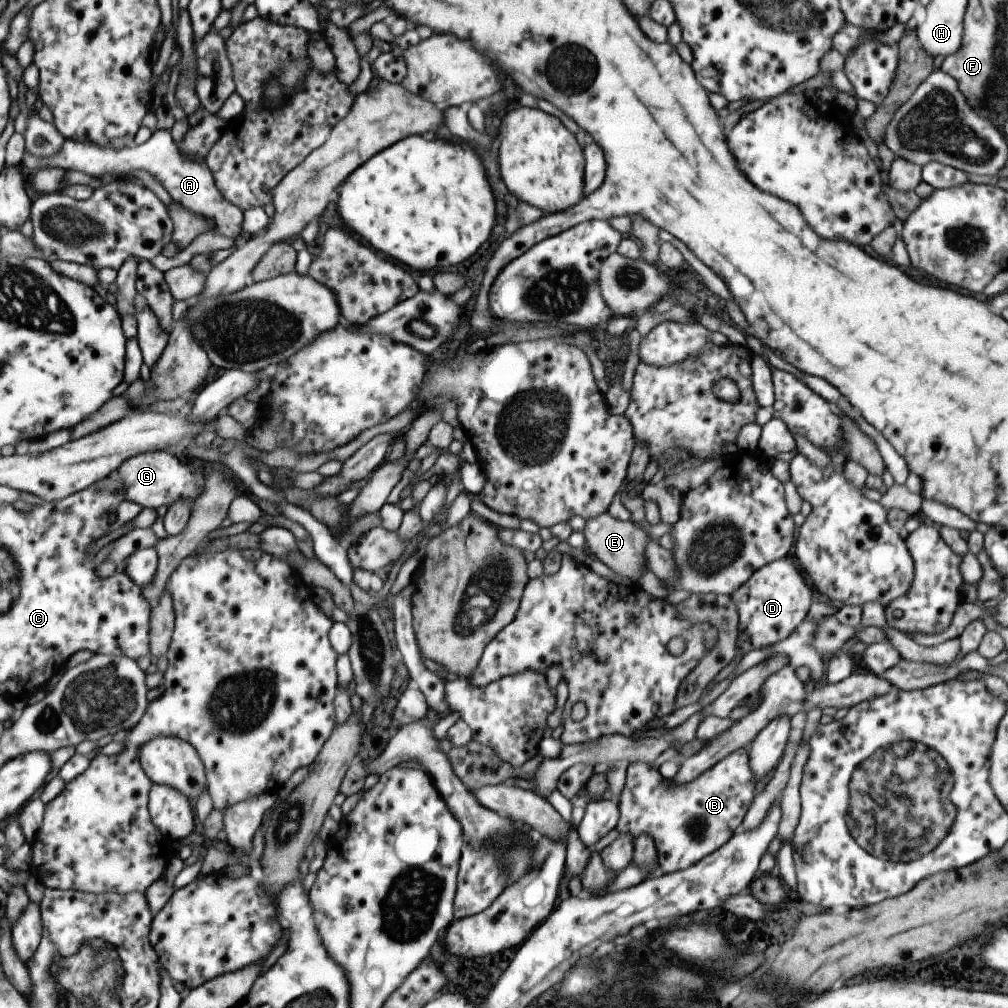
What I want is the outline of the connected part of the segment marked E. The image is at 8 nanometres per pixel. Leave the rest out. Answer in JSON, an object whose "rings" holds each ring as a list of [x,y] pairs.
{"rings":[[[608,513],[600,514],[595,518],[585,521],[583,528],[584,543],[587,550],[609,568],[612,572],[627,577],[631,583],[638,583],[641,580],[641,570],[645,566],[645,542],[649,536],[631,521],[621,521],[611,517]]]}

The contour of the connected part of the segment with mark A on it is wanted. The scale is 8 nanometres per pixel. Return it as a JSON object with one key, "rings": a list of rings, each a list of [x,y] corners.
{"rings":[[[157,129],[151,133],[151,136],[143,143],[134,145],[133,147],[125,148],[101,148],[95,144],[79,144],[73,140],[64,139],[61,144],[61,150],[53,156],[47,158],[37,158],[24,152],[22,154],[19,167],[29,168],[29,170],[39,170],[45,167],[57,167],[64,170],[75,170],[85,173],[92,177],[101,177],[105,174],[111,174],[119,177],[129,177],[129,172],[137,172],[143,170],[147,174],[151,174],[159,180],[161,186],[164,187],[165,192],[169,194],[172,200],[179,206],[183,206],[185,210],[189,210],[195,216],[205,216],[211,222],[211,230],[215,234],[227,236],[235,240],[239,235],[242,235],[241,222],[242,210],[237,206],[229,204],[219,194],[219,190],[215,188],[211,172],[207,165],[203,163],[185,160],[177,146],[174,143],[175,135],[167,129]]]}

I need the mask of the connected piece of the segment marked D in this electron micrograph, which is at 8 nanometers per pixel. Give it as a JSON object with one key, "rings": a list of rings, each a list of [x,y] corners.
{"rings":[[[787,557],[765,564],[753,572],[729,598],[738,616],[738,635],[735,648],[740,653],[745,650],[761,649],[781,642],[791,634],[805,618],[809,604],[815,599],[815,593],[805,584],[805,577],[799,572],[793,561]]]}

